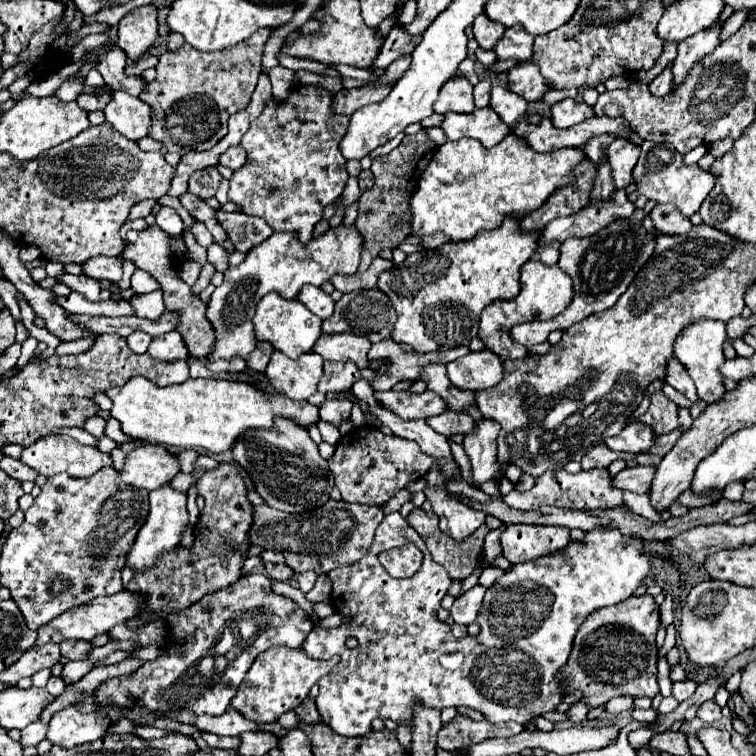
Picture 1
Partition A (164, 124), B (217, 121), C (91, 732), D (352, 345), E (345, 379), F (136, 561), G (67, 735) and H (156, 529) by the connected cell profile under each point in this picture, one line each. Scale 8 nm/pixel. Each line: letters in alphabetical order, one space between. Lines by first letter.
A B
C G
D
E
F H

